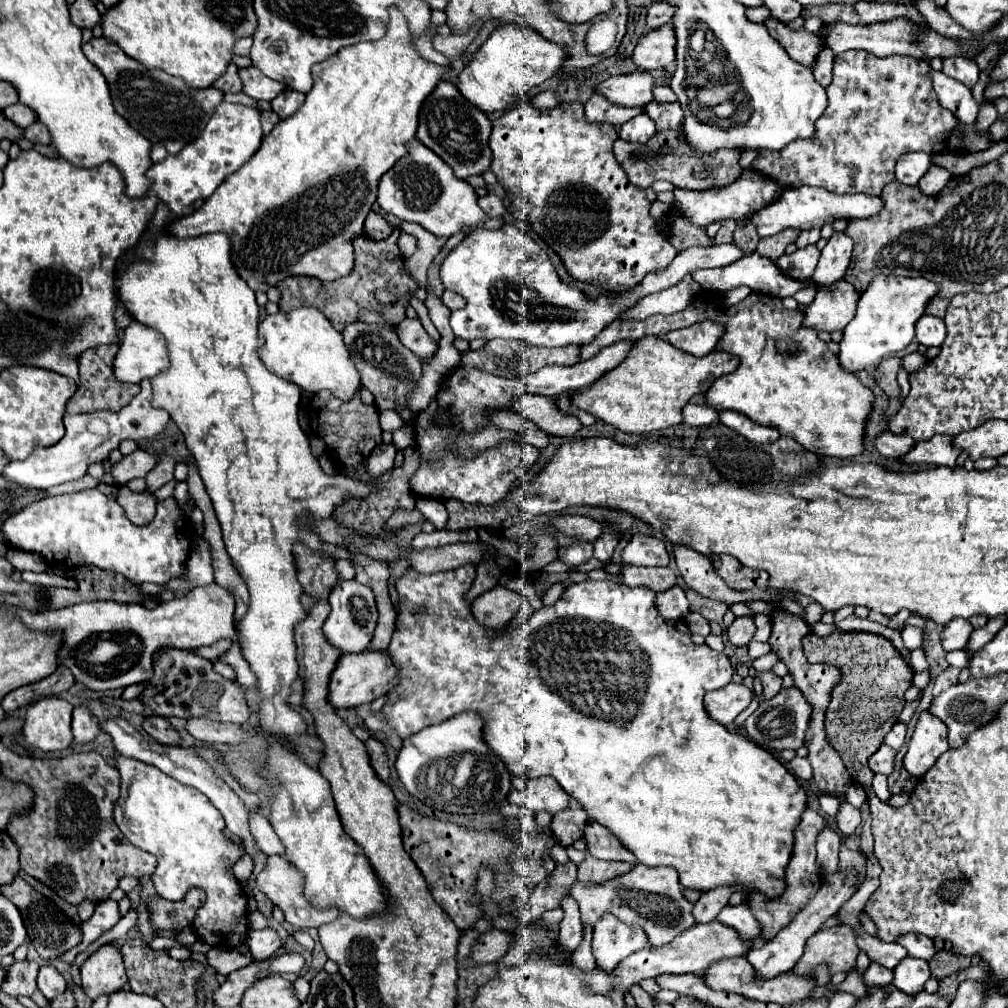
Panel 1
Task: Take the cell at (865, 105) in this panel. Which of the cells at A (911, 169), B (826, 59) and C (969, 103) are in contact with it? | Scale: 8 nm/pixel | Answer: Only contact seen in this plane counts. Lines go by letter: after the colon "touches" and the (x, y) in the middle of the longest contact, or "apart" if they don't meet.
A: touches (906, 153)
B: touches (832, 71)
C: touches (943, 106)

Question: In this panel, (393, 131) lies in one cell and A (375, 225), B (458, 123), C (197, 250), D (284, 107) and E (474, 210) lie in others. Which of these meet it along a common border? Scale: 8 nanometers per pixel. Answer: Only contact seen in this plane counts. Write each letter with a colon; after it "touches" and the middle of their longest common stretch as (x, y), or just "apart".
A: touches (364, 221)
B: touches (423, 102)
C: touches (229, 250)
D: touches (296, 109)
E: touches (392, 165)

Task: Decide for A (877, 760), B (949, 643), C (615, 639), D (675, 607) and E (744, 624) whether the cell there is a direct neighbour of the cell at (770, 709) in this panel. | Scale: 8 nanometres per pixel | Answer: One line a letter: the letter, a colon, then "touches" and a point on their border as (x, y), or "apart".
A: apart
B: apart
C: touches (759, 745)
D: apart
E: apart

